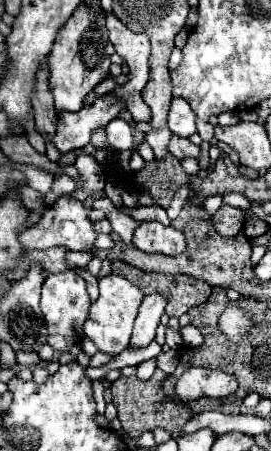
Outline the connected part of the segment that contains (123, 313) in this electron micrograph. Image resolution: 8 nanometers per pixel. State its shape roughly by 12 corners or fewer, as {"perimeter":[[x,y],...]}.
{"perimeter":[[113,271],[99,277],[83,333],[99,351],[129,345],[143,291]]}

